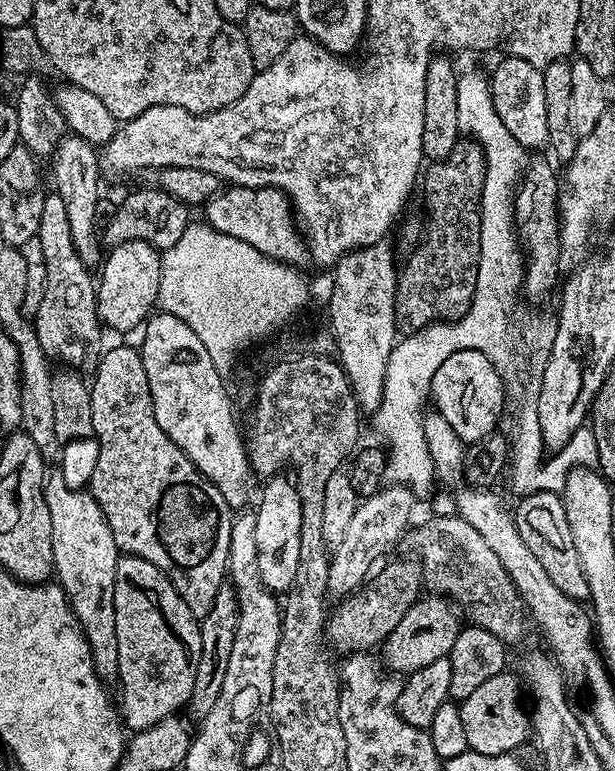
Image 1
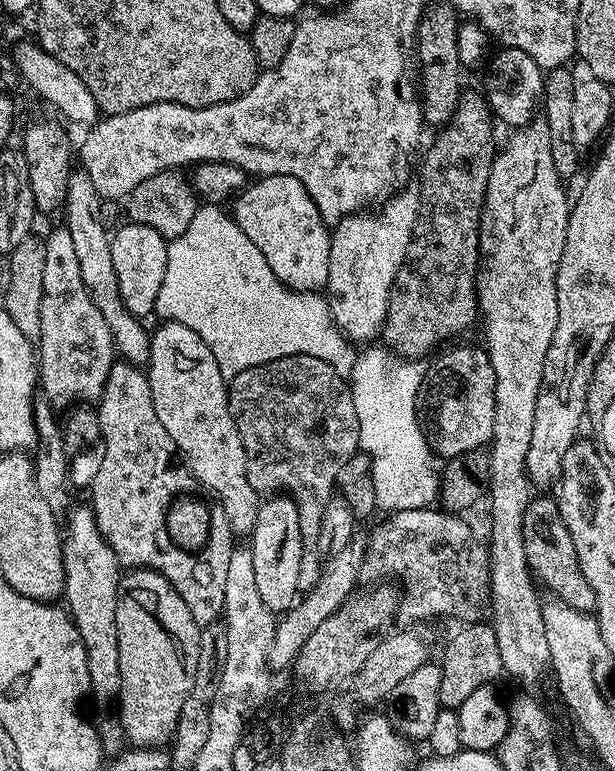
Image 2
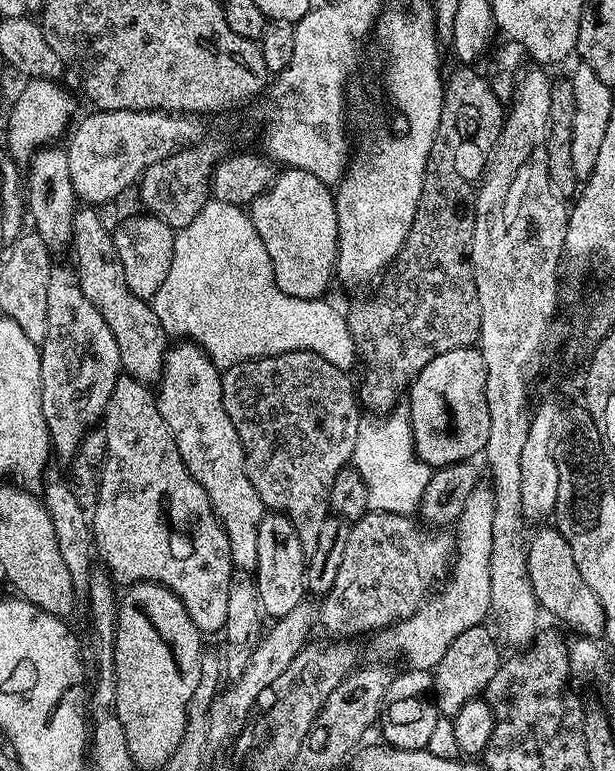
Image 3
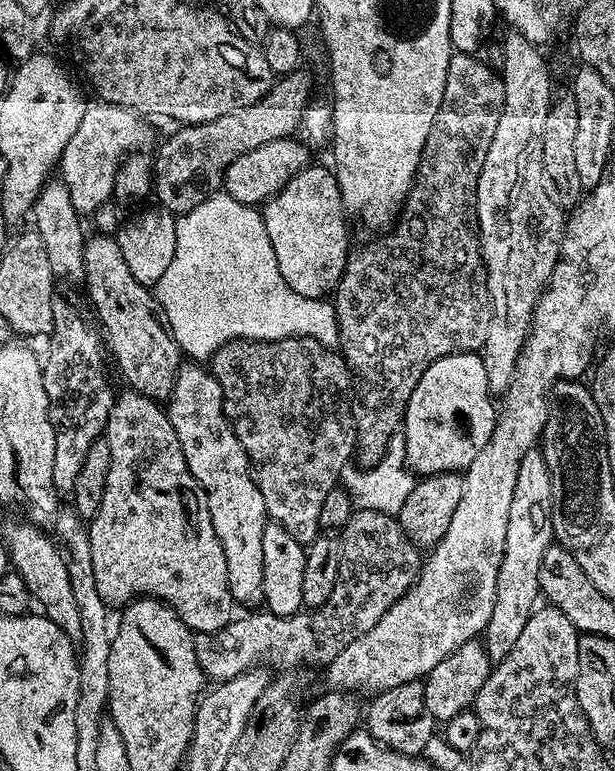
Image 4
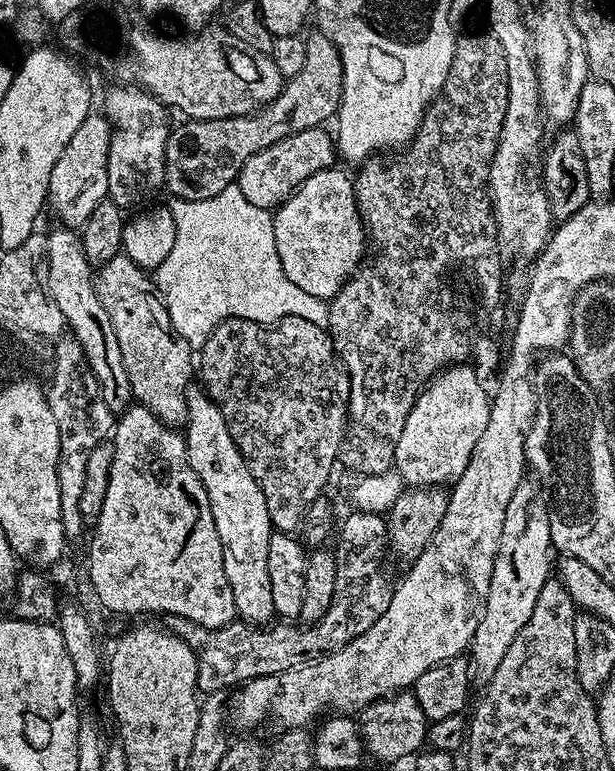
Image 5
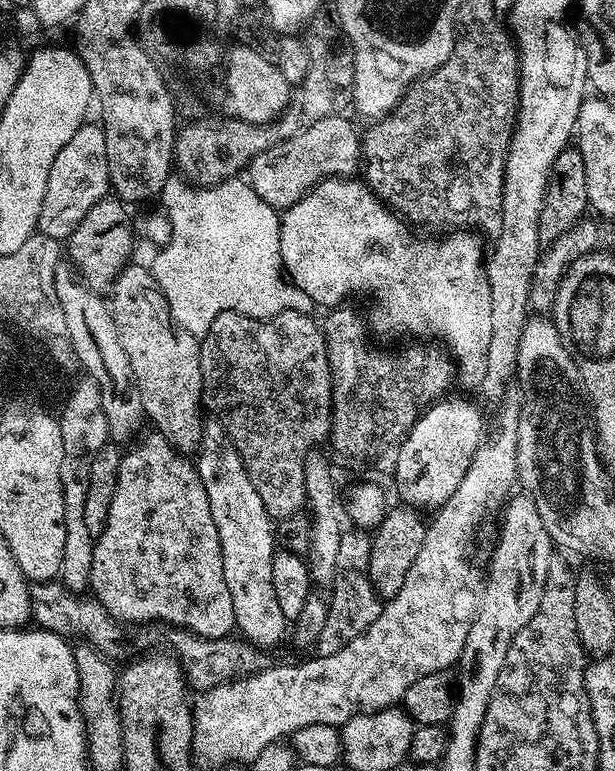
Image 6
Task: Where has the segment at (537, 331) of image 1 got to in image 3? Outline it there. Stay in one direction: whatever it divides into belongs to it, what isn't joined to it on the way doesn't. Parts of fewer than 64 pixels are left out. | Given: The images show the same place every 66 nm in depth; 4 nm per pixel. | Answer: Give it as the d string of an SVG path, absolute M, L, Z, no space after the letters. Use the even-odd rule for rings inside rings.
M397 407L372 419L376 420L361 419L358 442L350 461L362 482L366 482L368 507L374 512L389 512L399 516L415 513L426 494L426 486L430 486L434 470L416 454L407 407Z

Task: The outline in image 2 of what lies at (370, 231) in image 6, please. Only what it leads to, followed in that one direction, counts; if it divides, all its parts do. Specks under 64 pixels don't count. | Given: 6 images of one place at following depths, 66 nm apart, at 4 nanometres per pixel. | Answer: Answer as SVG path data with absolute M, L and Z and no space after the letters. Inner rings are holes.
M262 176L253 179L236 193L230 204L230 215L246 238L262 250L262 258L266 258L270 270L274 270L286 288L293 292L319 293L327 285L332 232L320 216L314 198L310 198L298 178Z

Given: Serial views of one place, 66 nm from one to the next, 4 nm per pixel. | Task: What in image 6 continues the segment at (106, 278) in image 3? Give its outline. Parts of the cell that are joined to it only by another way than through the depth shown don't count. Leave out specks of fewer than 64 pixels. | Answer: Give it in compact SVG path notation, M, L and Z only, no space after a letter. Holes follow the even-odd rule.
M137 262L129 263L127 268L123 268L119 274L116 275L116 280L112 283L110 289L110 307L112 309L112 317L114 318L114 326L118 326L118 338L122 341L122 350L126 350L126 354L130 358L130 366L134 370L134 378L138 382L138 394L142 398L142 406L144 407L144 415L147 423L151 425L155 431L159 432L161 436L166 437L170 443L181 452L185 454L192 454L197 451L200 439L204 433L204 426L206 423L205 417L200 417L202 413L202 366L200 365L200 340L194 334L190 334L186 330L182 330L172 320L170 314L170 306L166 302L166 298L160 293L160 288L156 285L156 280L152 276L151 271L147 267L144 268Z

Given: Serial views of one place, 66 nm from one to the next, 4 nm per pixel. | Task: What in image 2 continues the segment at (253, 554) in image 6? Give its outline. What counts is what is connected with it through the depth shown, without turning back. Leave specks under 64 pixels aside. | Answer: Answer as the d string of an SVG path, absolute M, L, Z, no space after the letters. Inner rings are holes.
M173 320L159 326L161 328L157 332L151 333L150 358L146 365L150 394L154 398L154 414L158 414L158 422L162 422L166 434L170 434L177 453L194 479L219 500L233 533L251 533L262 500L254 486L250 486L250 478L246 478L246 450L242 446L238 426L228 405L226 377L222 370L218 370L218 362L214 362L210 346L206 346L206 342L202 342L202 338L198 338L190 326L182 326Z

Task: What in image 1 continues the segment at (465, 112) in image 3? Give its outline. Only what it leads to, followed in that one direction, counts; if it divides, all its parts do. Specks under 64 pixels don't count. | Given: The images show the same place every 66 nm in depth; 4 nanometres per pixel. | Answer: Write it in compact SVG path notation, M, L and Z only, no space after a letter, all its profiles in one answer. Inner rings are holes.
M461 138L456 141L445 160L429 163L423 173L424 212L428 215L428 221L424 228L422 224L422 235L415 245L417 248L409 254L405 264L403 261L396 278L396 315L403 323L405 320L409 324L409 329L424 328L427 324L435 324L441 320L454 321L462 318L466 310L470 310L478 278L480 199L487 169L486 158L479 144L471 138Z

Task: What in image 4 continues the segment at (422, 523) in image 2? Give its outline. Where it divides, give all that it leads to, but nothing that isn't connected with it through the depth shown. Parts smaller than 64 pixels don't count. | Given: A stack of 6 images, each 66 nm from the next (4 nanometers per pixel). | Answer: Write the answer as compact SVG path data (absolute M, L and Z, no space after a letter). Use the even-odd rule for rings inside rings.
M365 508L353 511L352 517L339 533L340 538L340 565L338 566L338 582L334 582L334 591L321 608L313 608L307 614L295 616L276 616L267 610L252 610L249 616L232 619L229 624L217 632L197 632L196 653L200 669L205 677L212 682L221 682L242 674L249 668L267 666L272 670L300 670L303 664L312 666L320 664L326 666L354 638L362 638L374 626L378 626L378 618L410 590L416 580L422 563L421 549L412 543L412 539L402 530L399 519L387 512L375 512Z

